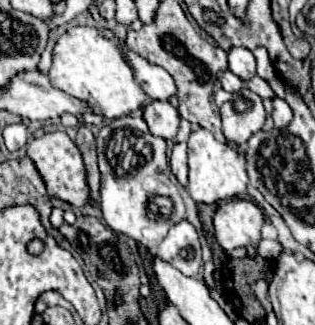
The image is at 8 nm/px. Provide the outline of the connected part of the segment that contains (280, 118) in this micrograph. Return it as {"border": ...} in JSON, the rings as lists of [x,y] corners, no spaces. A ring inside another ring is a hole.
{"border":[[[277,96],[271,102],[273,102],[273,114],[271,116],[275,120],[275,126],[277,128],[285,128],[291,122],[291,118],[293,118],[293,112],[291,112],[289,104],[285,100],[277,98]]]}

